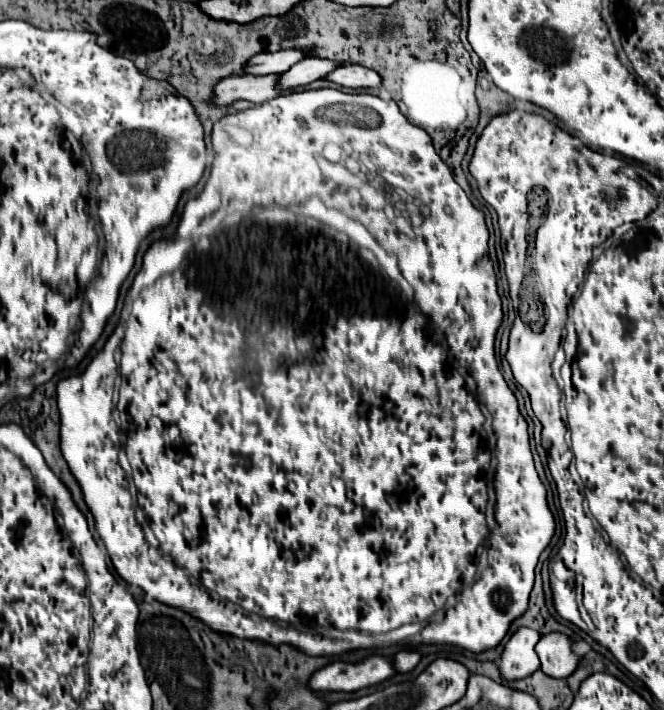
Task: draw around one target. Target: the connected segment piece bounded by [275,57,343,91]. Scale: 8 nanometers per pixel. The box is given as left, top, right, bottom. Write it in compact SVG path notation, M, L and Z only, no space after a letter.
M305 57L301 61L297 61L289 71L281 73L279 81L277 81L277 89L279 91L287 91L293 87L303 87L313 83L315 79L325 77L331 69L339 67L343 63L335 63L335 61L319 61L319 57Z

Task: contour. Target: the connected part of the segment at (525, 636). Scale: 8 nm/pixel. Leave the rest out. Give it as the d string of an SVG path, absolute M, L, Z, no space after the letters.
M521 627L511 635L499 659L499 673L505 681L517 681L529 677L539 669L539 657L535 653L537 641L539 633L527 627Z

